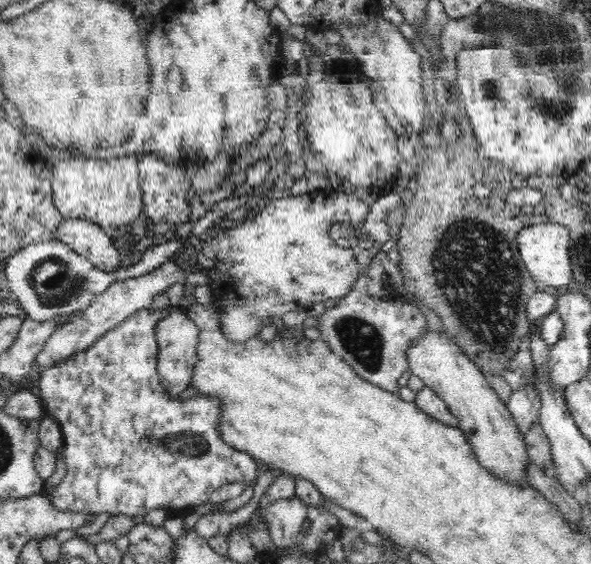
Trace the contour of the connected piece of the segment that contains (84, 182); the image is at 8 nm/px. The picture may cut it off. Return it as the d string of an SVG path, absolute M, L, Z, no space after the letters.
M123 154L114 160L88 160L88 162L62 162L56 172L52 168L51 191L53 205L65 220L87 220L109 235L114 230L134 224L143 214L143 200L139 185L138 162L134 155Z

